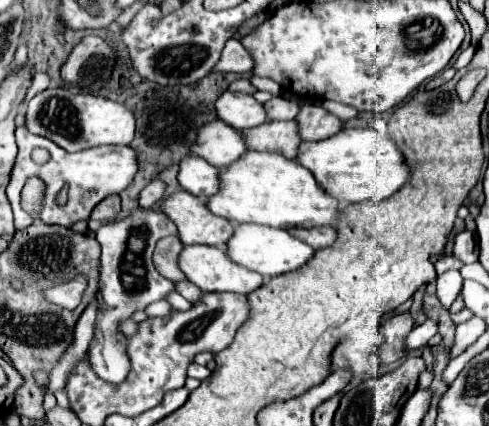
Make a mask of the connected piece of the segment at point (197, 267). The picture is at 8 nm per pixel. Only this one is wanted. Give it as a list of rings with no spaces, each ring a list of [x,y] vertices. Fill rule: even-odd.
[[[190,245],[182,249],[182,255],[178,257],[178,267],[186,275],[190,283],[200,287],[200,291],[210,293],[210,291],[232,291],[232,293],[252,293],[264,283],[264,277],[236,265],[234,261],[228,259],[226,249],[222,247],[210,247],[210,245]]]

